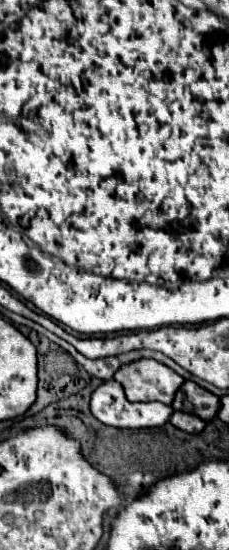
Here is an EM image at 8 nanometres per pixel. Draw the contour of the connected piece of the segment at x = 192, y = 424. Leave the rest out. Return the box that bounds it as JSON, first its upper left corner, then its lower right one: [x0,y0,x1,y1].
[169,411,205,433]

